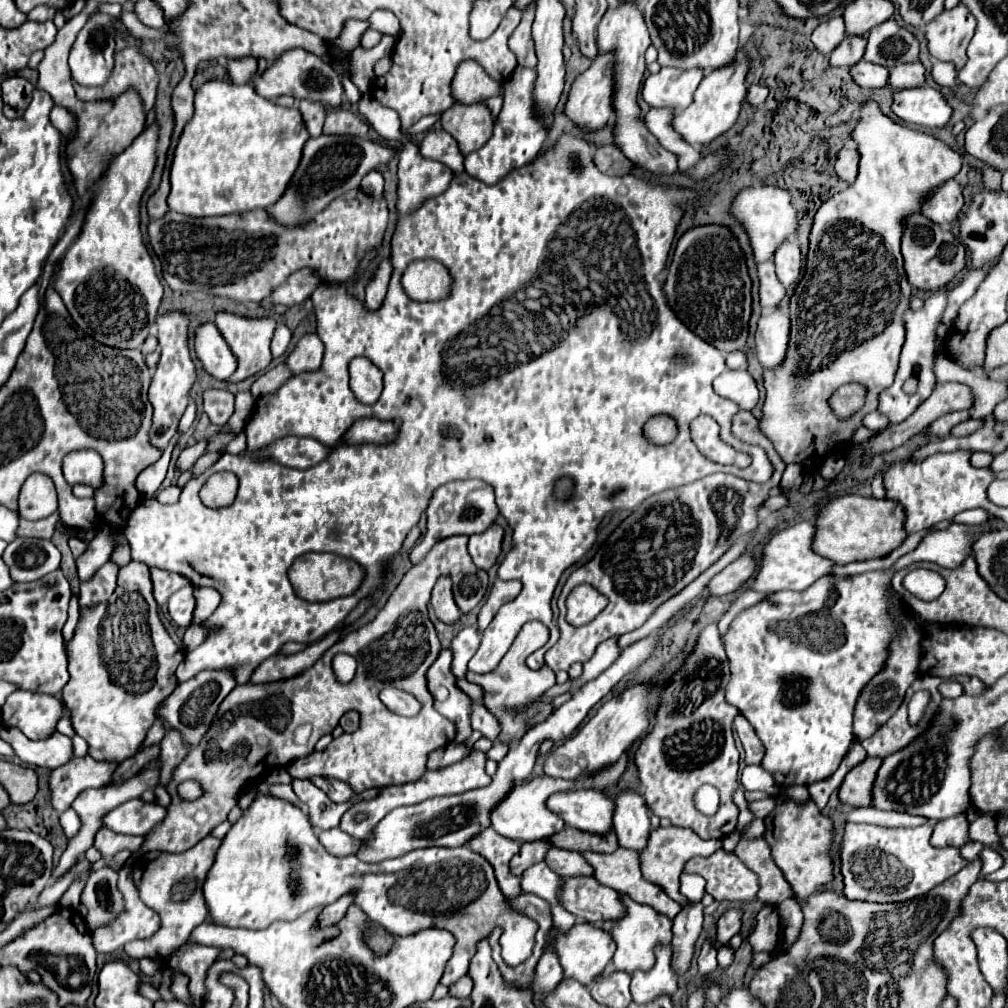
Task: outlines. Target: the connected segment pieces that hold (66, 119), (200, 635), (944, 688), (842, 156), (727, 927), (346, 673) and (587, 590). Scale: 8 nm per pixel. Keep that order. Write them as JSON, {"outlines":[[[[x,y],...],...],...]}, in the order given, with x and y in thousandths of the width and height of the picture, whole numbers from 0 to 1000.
{"outlines":[[[[53,104],[53,108],[51,108],[51,122],[53,122],[64,136],[74,130],[74,118],[72,118],[72,114],[70,114],[66,108],[59,106],[59,104]]],[[[188,620],[186,628],[182,632],[182,643],[184,646],[191,646],[193,642],[199,640],[199,636],[205,632],[207,626],[203,626],[201,620]]],[[[934,678],[934,689],[939,693],[947,693],[955,689],[955,682],[951,678]]],[[[840,142],[828,158],[828,172],[832,178],[846,182],[848,180],[848,172],[850,172],[850,162],[852,162],[852,152],[848,152],[848,144]]],[[[721,904],[713,914],[711,914],[711,938],[721,938],[723,932],[733,926],[733,920],[735,920],[735,910],[733,910],[733,904]]],[[[332,650],[330,664],[332,664],[336,678],[340,678],[340,680],[344,680],[352,674],[352,654],[348,650]]],[[[572,580],[562,595],[562,615],[564,620],[576,622],[586,618],[600,602],[603,594],[586,580]]]]}

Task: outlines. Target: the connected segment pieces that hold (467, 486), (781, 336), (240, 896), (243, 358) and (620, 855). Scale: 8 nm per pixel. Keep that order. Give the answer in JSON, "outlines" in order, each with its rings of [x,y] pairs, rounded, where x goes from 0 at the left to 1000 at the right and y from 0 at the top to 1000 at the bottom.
{"outlines":[[[[465,475],[465,477],[443,479],[436,485],[432,485],[426,495],[422,511],[424,511],[424,529],[418,535],[418,539],[410,543],[410,547],[406,551],[410,561],[418,559],[420,553],[428,547],[428,543],[436,535],[441,535],[447,531],[471,531],[471,529],[483,527],[491,519],[491,515],[495,513],[495,503],[491,499],[491,489],[489,489],[487,481],[483,481],[481,477],[467,477]]],[[[771,305],[767,311],[755,313],[749,328],[749,348],[757,364],[765,366],[777,358],[783,334],[783,311]]],[[[255,789],[245,801],[245,805],[241,805],[239,813],[227,822],[227,826],[219,834],[219,840],[213,848],[213,856],[207,862],[201,880],[209,914],[213,914],[215,918],[245,922],[263,922],[269,914],[275,912],[291,914],[313,898],[326,898],[334,894],[340,886],[350,886],[352,898],[356,898],[370,916],[378,918],[392,930],[408,928],[424,920],[447,924],[451,930],[451,938],[438,969],[438,977],[443,979],[463,965],[467,945],[471,945],[471,936],[475,934],[475,930],[483,930],[487,920],[491,918],[497,918],[501,924],[502,938],[508,938],[504,938],[504,946],[500,946],[500,953],[505,958],[510,959],[526,948],[531,937],[533,916],[525,910],[505,906],[505,902],[499,900],[499,888],[491,874],[487,858],[479,854],[479,850],[475,850],[473,846],[469,846],[465,840],[414,842],[400,850],[384,852],[372,858],[360,856],[352,848],[330,850],[316,836],[313,822],[307,818],[305,807],[295,799],[271,789]]],[[[217,309],[213,311],[213,322],[217,326],[217,330],[221,332],[221,336],[225,338],[227,346],[231,348],[233,356],[235,356],[235,368],[225,376],[227,380],[235,380],[241,378],[261,366],[265,366],[265,362],[269,360],[269,348],[267,348],[267,340],[273,328],[273,316],[269,314],[259,314],[259,316],[247,316],[247,314],[239,314],[233,311],[225,311],[225,309]]],[[[612,840],[608,846],[584,846],[584,844],[576,844],[576,848],[580,850],[580,854],[588,860],[588,870],[600,878],[600,880],[606,880],[610,884],[616,884],[616,886],[622,886],[628,894],[632,896],[638,896],[638,898],[646,898],[650,904],[662,908],[664,912],[668,912],[674,904],[676,904],[676,898],[666,894],[666,890],[662,890],[658,886],[658,882],[654,882],[652,878],[646,878],[644,874],[638,872],[636,864],[634,864],[634,852],[632,852],[632,844],[628,842],[620,842],[620,840]]]]}

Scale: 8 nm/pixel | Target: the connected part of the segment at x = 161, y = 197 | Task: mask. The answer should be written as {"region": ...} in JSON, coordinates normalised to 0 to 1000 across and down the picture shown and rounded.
{"region":[[[160,180],[158,188],[146,199],[146,211],[150,217],[158,217],[158,215],[162,215],[162,211],[168,209],[166,191],[168,191],[168,184],[166,184],[166,180]]]}

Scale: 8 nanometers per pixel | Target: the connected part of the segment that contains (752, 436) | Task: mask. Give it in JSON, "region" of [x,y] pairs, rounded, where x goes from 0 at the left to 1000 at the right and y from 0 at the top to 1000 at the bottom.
{"region":[[[733,408],[727,414],[727,424],[725,430],[739,438],[739,439],[759,439],[761,436],[755,434],[755,430],[751,428],[751,416],[743,410],[743,408]]]}

